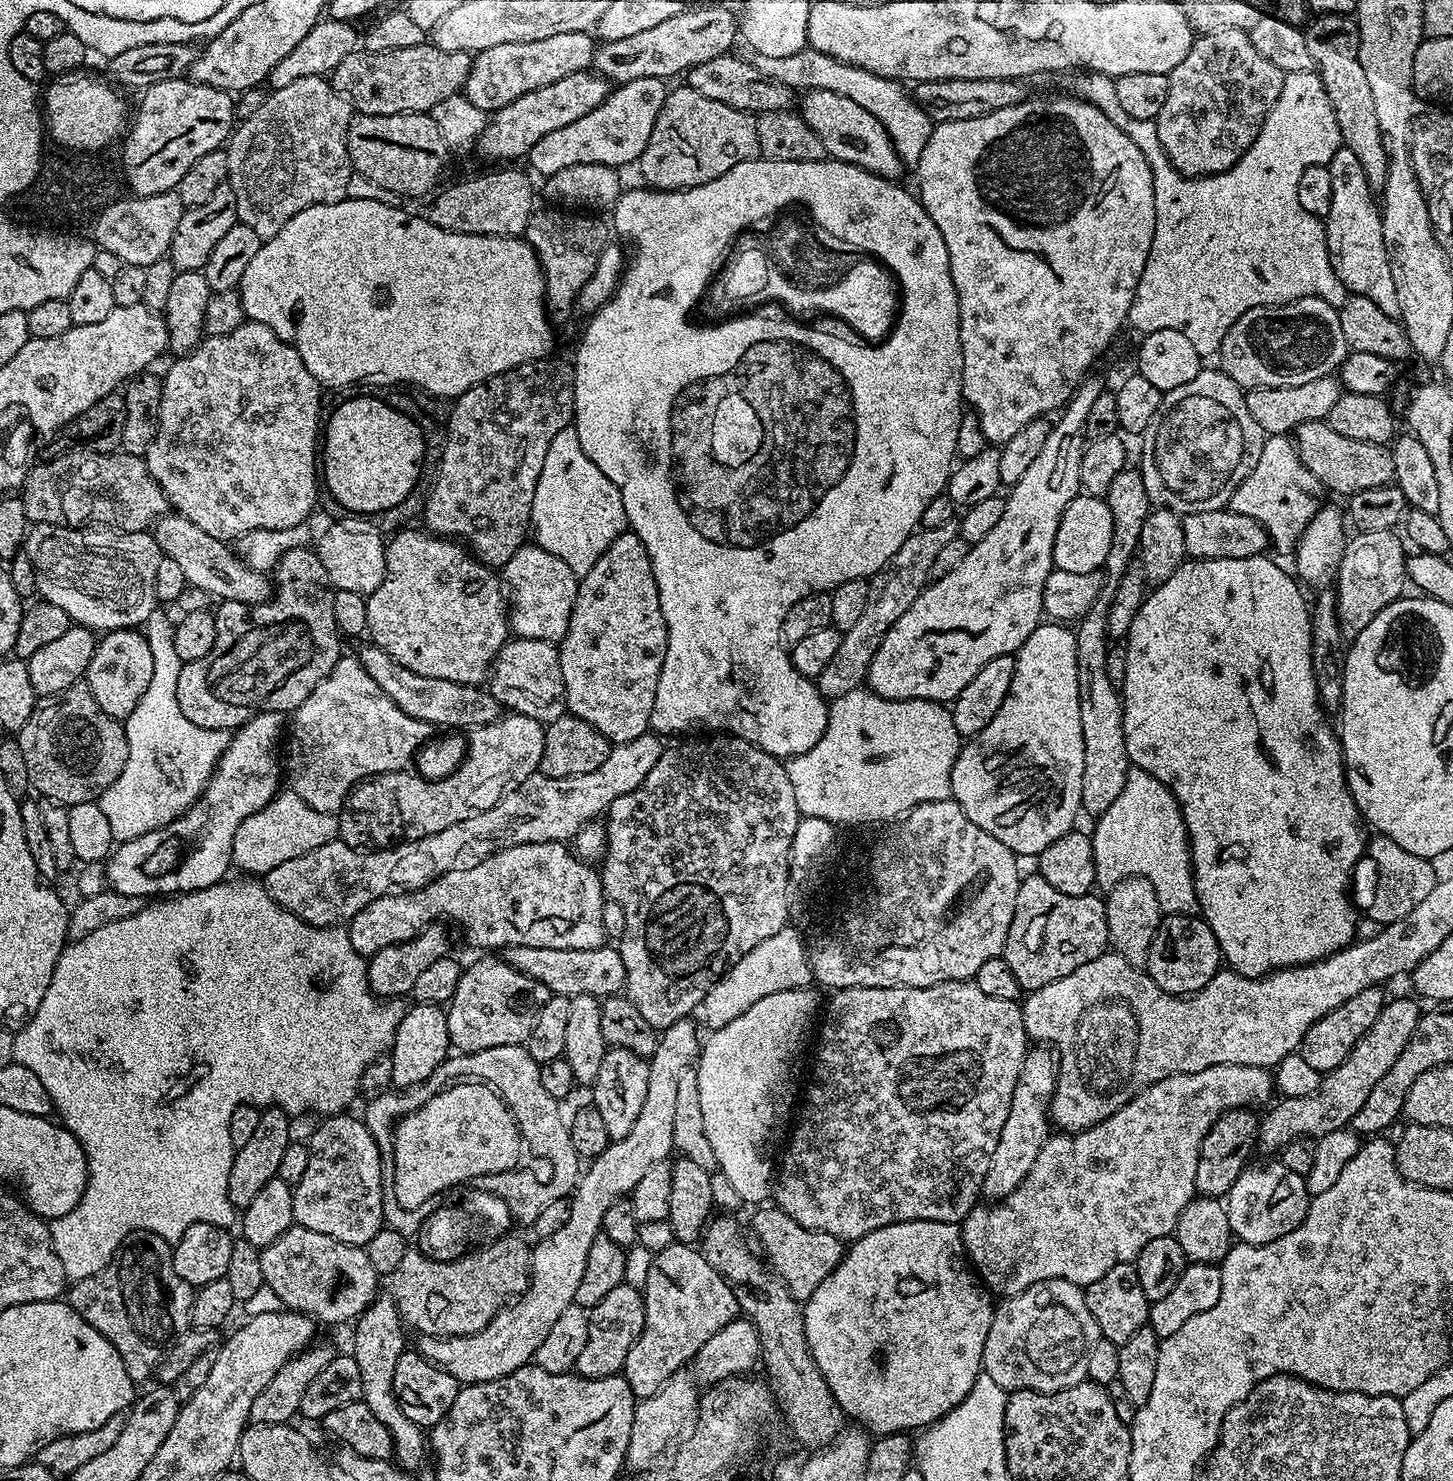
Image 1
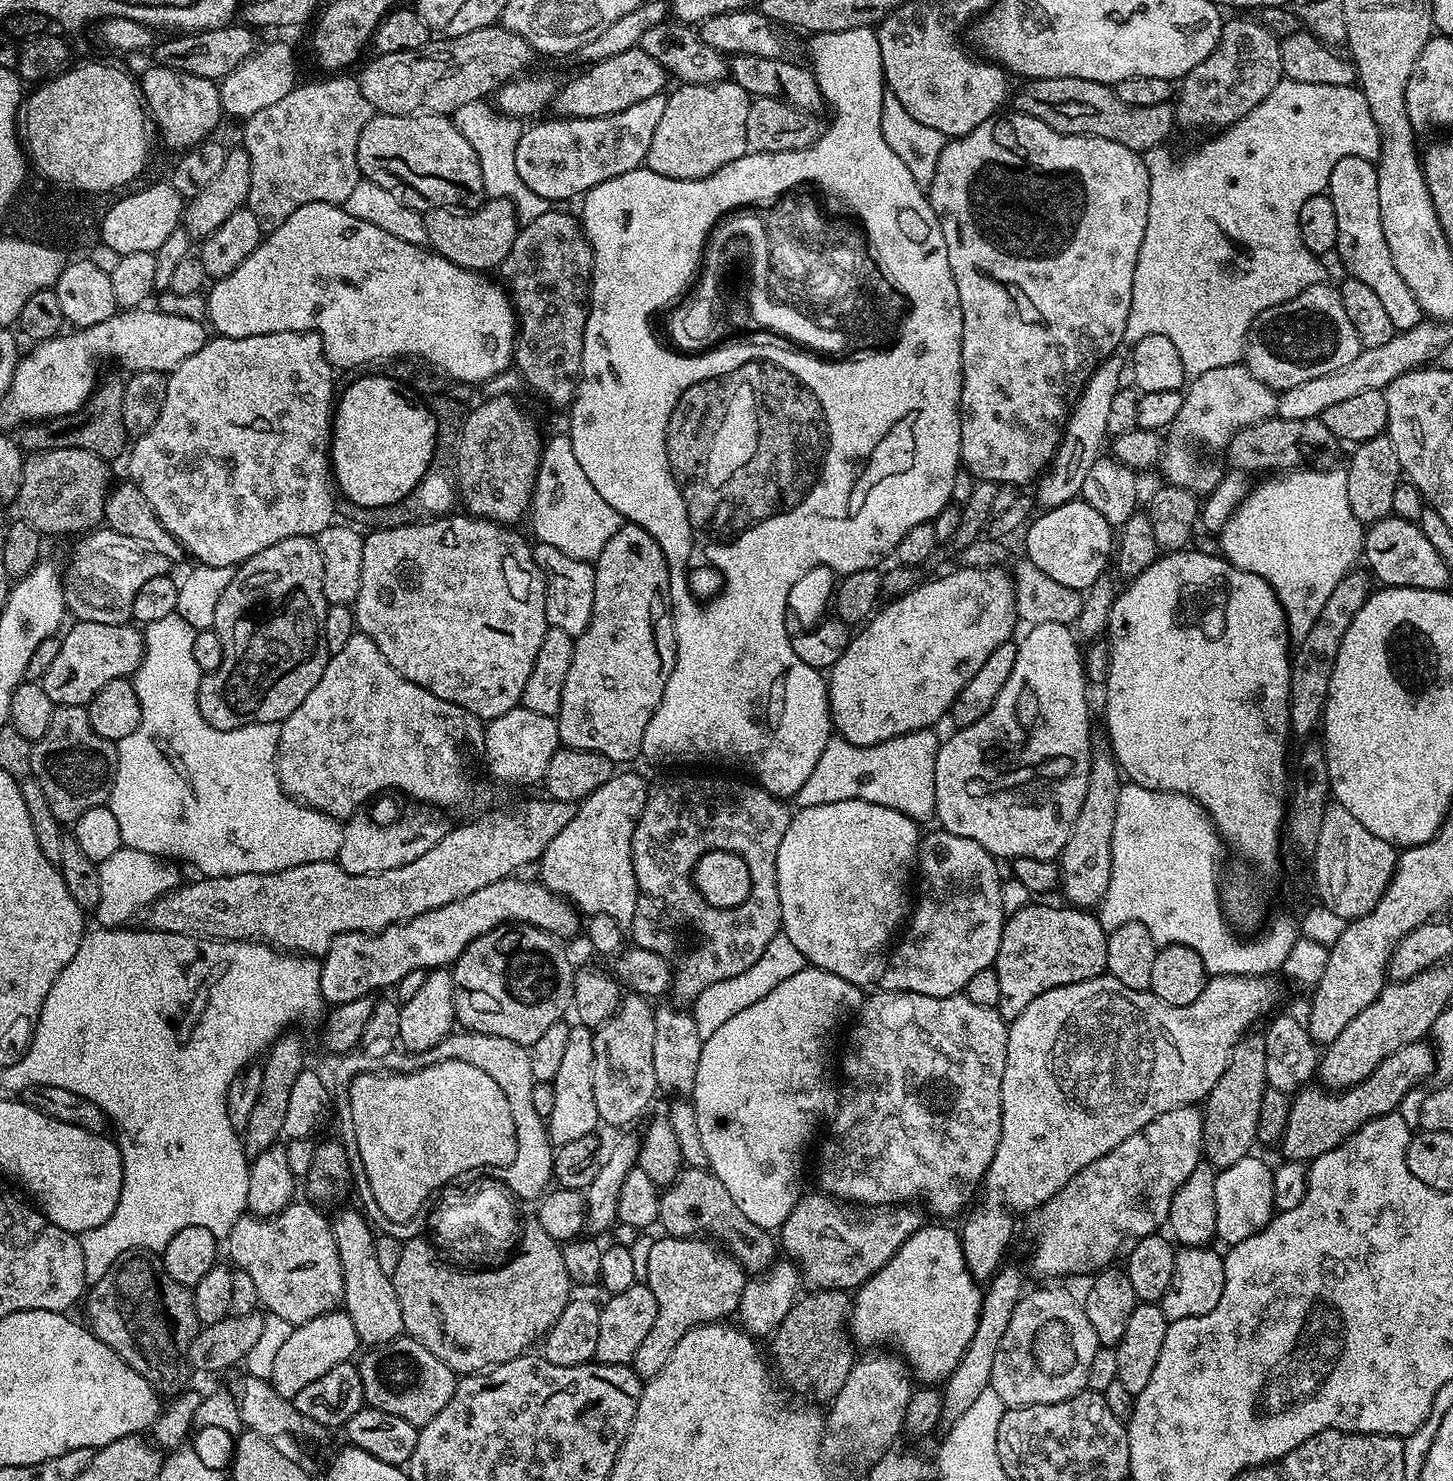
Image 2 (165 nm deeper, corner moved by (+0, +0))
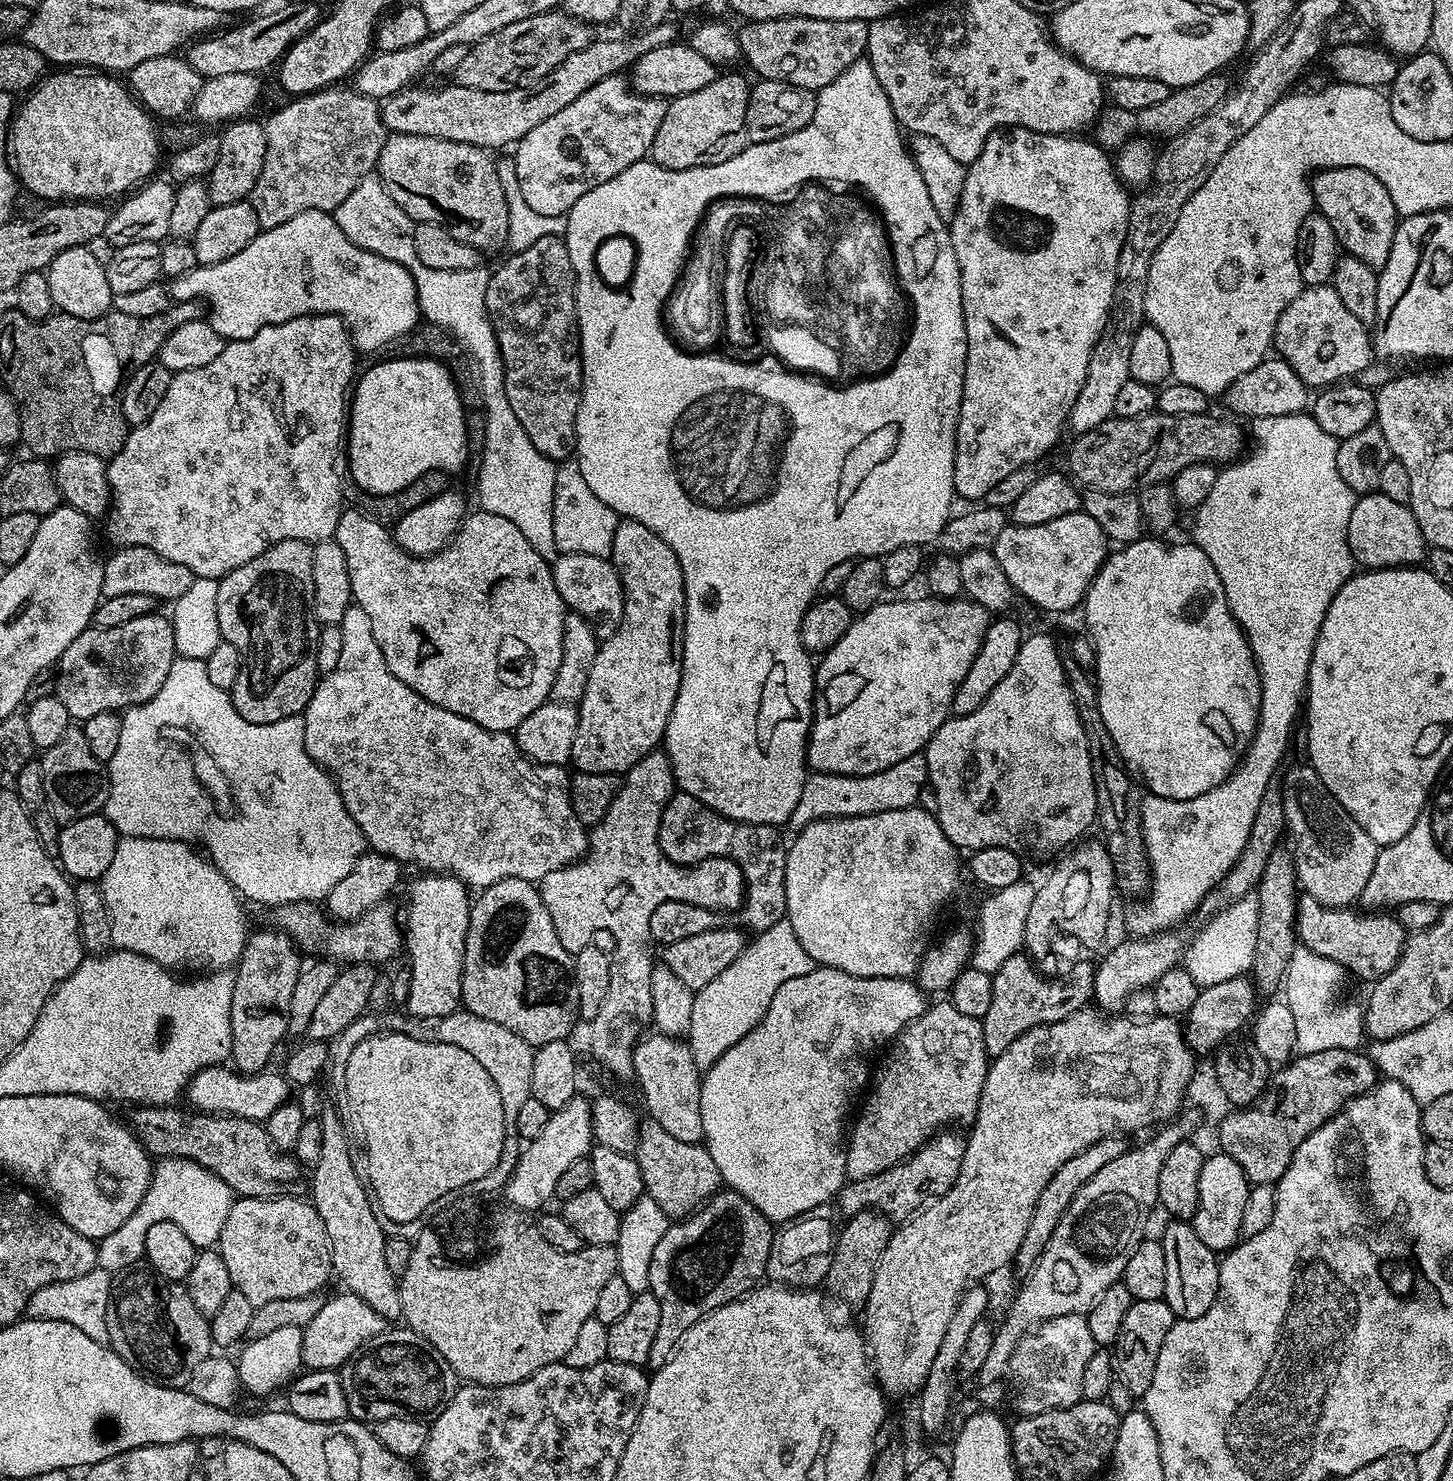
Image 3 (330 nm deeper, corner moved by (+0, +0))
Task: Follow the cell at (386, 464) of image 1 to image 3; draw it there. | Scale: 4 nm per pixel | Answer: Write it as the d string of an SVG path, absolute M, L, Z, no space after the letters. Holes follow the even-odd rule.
M422 356L376 362L364 377L355 381L350 396L346 456L356 456L356 464L360 460L428 460L428 464L437 464L445 474L458 471L468 460L470 437L464 404L448 368L447 363Z

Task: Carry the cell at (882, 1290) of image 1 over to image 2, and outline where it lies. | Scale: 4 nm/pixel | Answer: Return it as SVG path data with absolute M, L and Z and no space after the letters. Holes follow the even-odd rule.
M936 1222L933 1228L922 1226L910 1234L894 1258L890 1258L882 1270L878 1270L865 1284L855 1289L848 1317L848 1331L861 1349L876 1350L887 1346L898 1350L911 1375L924 1386L936 1386L947 1380L954 1366L962 1362L962 1354L966 1354L970 1340L978 1330L980 1311L984 1305L981 1285L970 1274L957 1229L943 1228L940 1224L943 1223Z

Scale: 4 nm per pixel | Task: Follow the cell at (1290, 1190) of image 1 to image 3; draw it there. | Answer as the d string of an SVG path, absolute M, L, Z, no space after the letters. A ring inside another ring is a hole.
M1223 1150L1217 1156L1209 1155L1202 1166L1202 1174L1198 1180L1198 1210L1190 1221L1192 1229L1206 1242L1211 1252L1223 1254L1229 1248L1236 1247L1242 1237L1242 1214L1246 1211L1246 1200L1250 1189L1250 1181L1234 1158L1230 1158Z

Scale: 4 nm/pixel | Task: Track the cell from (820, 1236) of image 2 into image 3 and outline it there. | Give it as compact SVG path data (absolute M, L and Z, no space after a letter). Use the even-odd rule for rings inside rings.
M956 1130L937 1132L913 1156L909 1156L905 1163L896 1164L877 1176L867 1176L861 1180L849 1179L836 1196L835 1207L845 1217L865 1210L880 1212L893 1222L903 1222L908 1217L915 1216L920 1209L927 1208L933 1200L946 1195L958 1178L966 1140L963 1135L959 1136L952 1131Z

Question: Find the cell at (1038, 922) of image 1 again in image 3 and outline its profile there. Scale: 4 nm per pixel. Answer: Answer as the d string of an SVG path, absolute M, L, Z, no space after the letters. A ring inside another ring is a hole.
M1024 954L1011 956L1006 958L1006 962L1002 962L1002 966L992 977L994 1002L990 1002L990 1010L986 1010L982 1021L989 1057L995 1058L1003 1054L1010 1042L1026 1034L1026 1030L1070 1018L1070 1014L1079 1012L1093 999L1096 977L1096 964L1093 961L1078 961L1065 974L1064 980L1047 980L1031 962L1033 963Z

